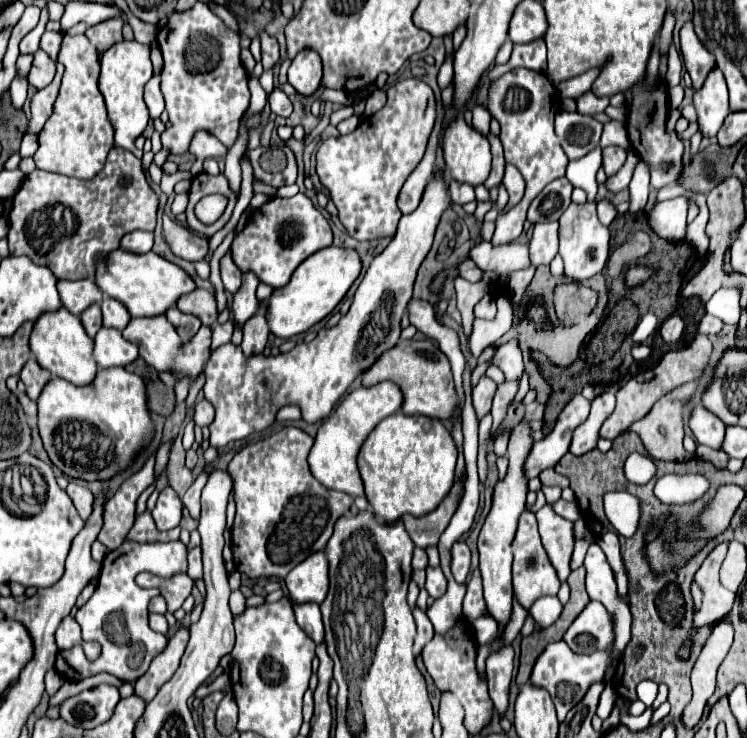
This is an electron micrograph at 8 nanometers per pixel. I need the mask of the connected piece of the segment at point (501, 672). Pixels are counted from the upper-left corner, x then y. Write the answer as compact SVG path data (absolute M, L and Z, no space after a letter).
M502 644L486 658L488 692L500 716L508 706L508 688L512 682L512 670L514 670L514 650L508 644Z

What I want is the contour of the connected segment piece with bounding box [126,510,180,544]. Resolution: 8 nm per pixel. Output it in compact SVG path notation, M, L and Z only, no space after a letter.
M146 510L144 514L140 514L134 522L134 526L130 528L126 542L138 542L138 544L150 544L150 542L170 542L170 540L178 540L180 536L180 528L168 530L168 532L160 532L150 516L150 512Z

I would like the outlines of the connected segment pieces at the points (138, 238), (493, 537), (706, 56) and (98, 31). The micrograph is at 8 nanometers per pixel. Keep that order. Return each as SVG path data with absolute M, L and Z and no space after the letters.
M136 230L136 232L130 232L122 238L120 248L128 250L128 252L134 252L134 254L144 254L144 252L152 250L152 244L154 244L154 236L150 232Z
M524 418L520 424L512 430L510 442L508 442L508 472L504 480L498 480L492 496L492 508L486 516L486 522L478 536L478 550L480 550L480 572L484 580L484 600L494 616L496 622L506 624L510 620L512 610L512 542L514 532L518 528L518 516L524 512L526 506L526 494L528 494L528 476L524 470L526 456L530 454L530 444L534 444L532 438L532 426Z
M690 20L680 30L680 50L684 66L692 78L692 86L698 90L704 84L706 76L716 68L716 60L706 48L702 48L702 42L696 38Z
M104 20L102 24L96 24L86 30L86 36L92 40L92 44L98 48L98 52L108 50L112 44L122 40L122 24L124 20Z

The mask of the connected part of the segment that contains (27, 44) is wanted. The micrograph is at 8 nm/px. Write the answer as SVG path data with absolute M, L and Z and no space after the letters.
M44 8L38 26L36 26L32 32L28 32L28 34L24 36L24 40L20 42L20 54L34 54L34 52L38 50L38 42L40 42L40 36L42 36L42 32L44 32L46 22L48 22L48 12L46 12L46 8Z

